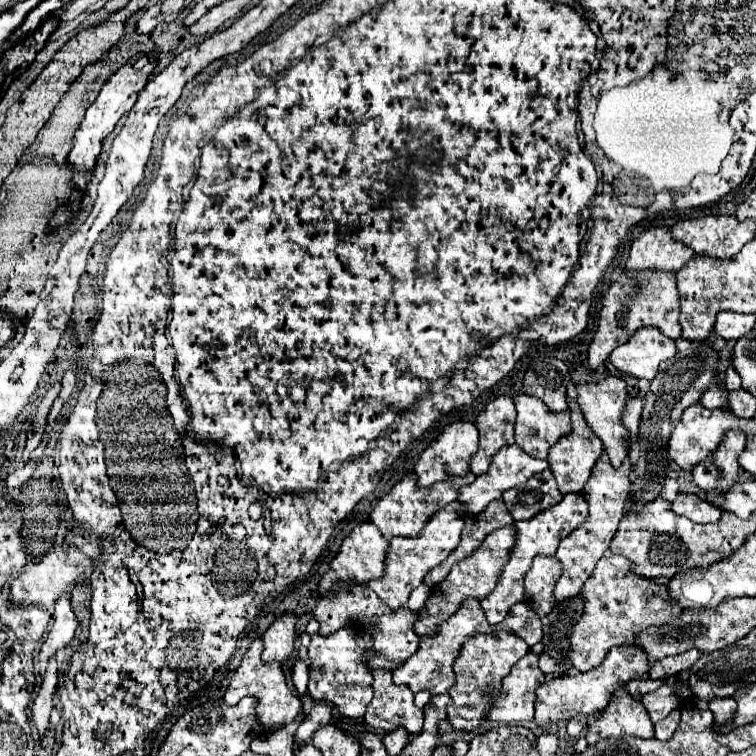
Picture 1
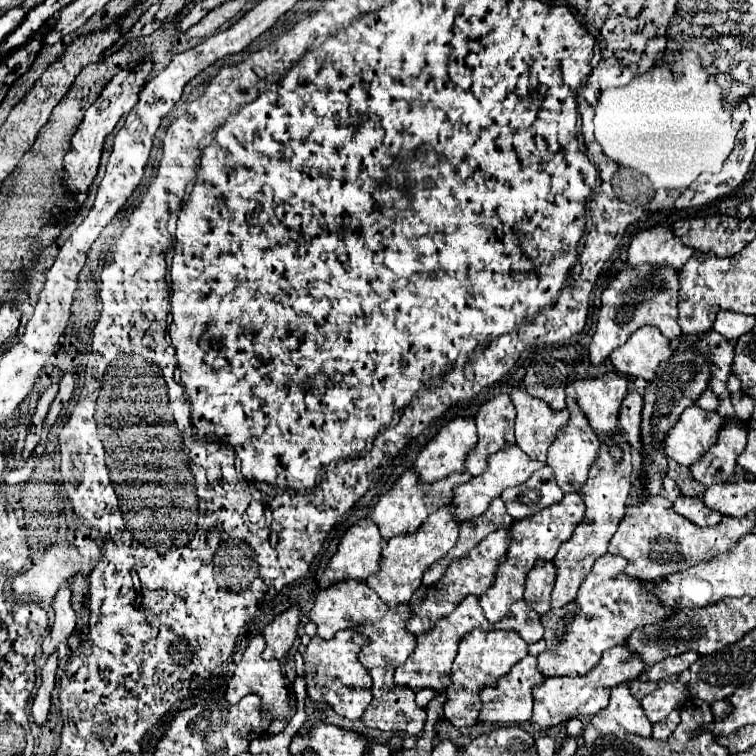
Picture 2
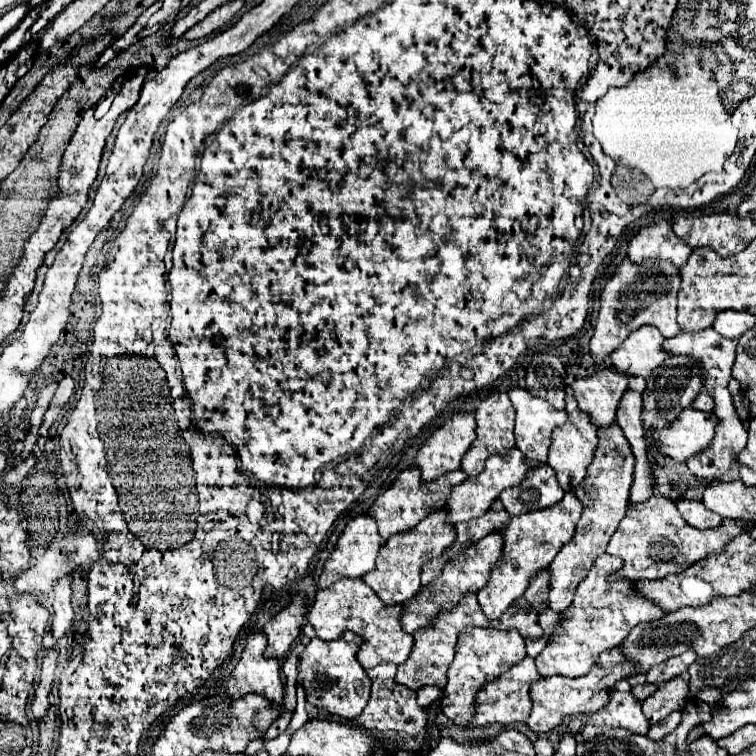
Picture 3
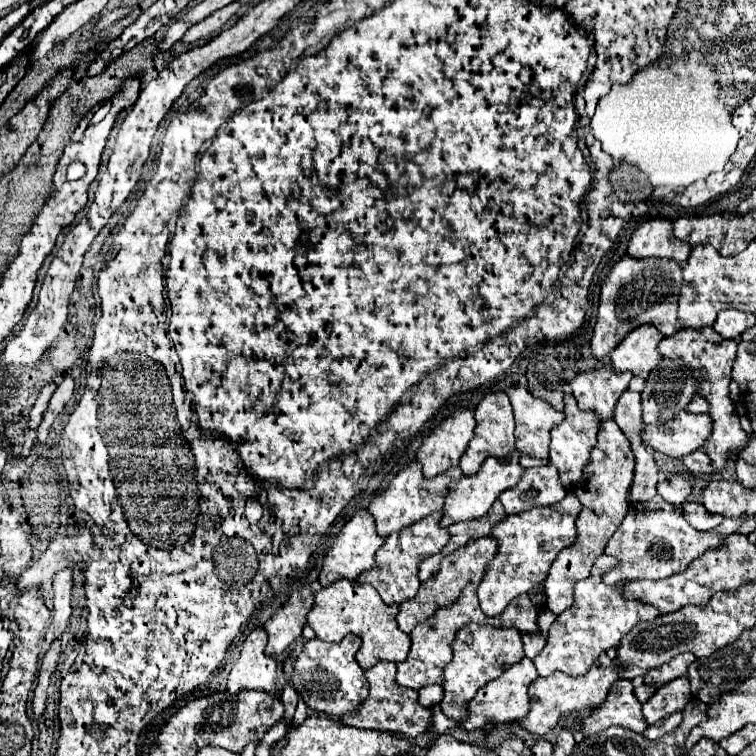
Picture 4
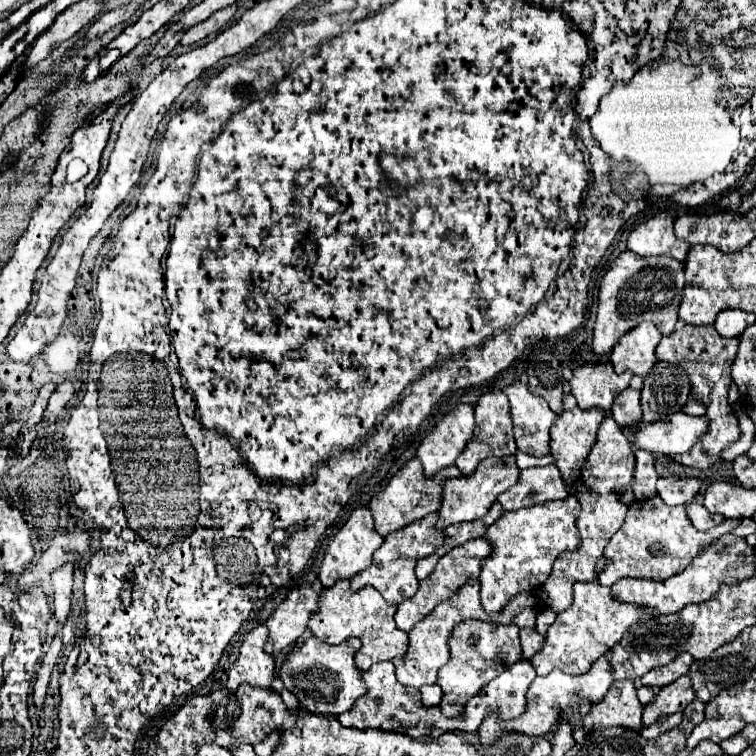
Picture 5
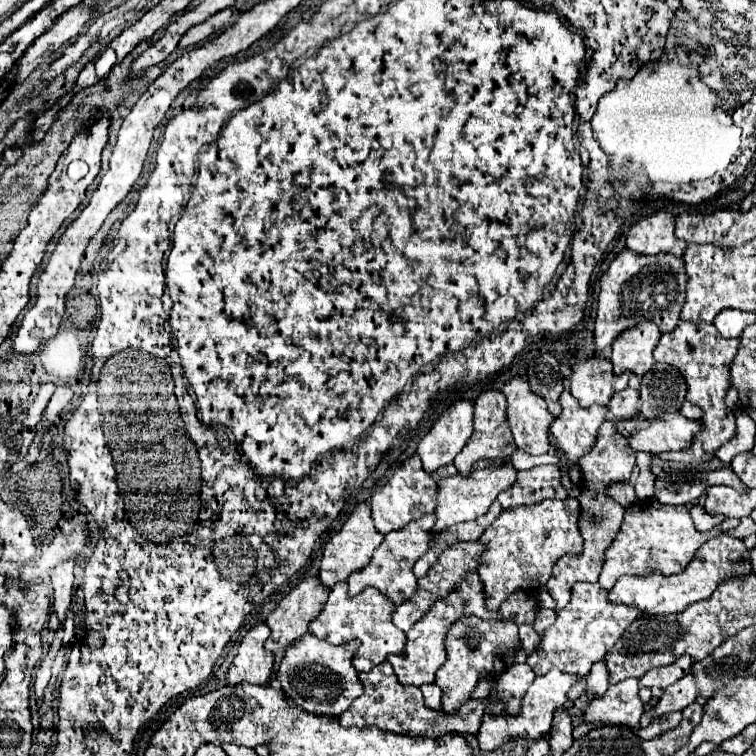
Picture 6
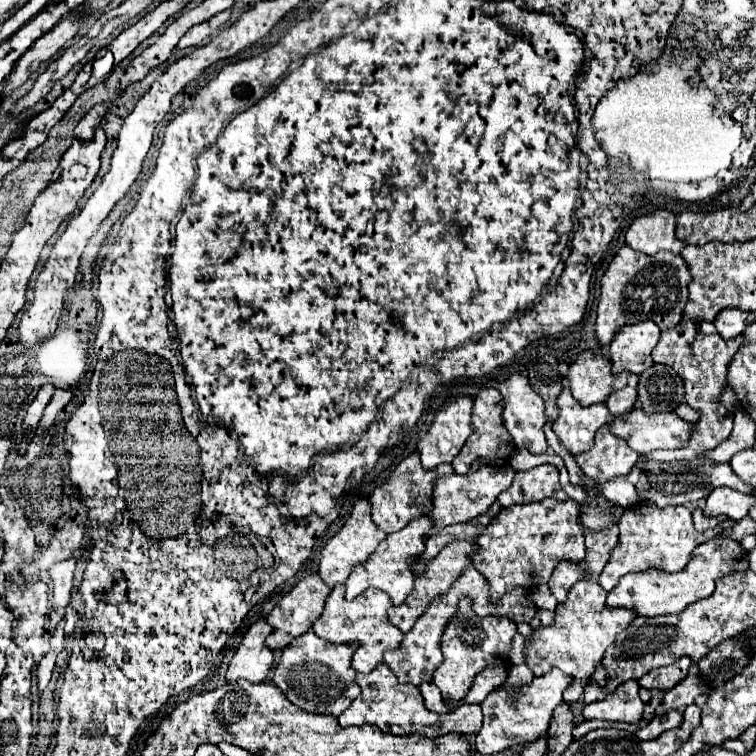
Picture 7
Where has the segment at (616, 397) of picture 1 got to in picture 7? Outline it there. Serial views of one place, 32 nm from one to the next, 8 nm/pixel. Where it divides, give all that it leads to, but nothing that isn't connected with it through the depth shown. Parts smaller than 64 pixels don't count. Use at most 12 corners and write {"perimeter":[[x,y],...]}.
{"perimeter":[[584,350],[568,368],[582,406],[606,402],[626,386],[606,354]]}

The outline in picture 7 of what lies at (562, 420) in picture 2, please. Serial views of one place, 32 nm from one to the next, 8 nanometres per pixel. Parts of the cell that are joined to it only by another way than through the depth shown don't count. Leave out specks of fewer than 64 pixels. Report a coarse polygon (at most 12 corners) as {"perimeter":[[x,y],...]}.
{"perimeter":[[520,372],[498,390],[516,448],[548,450],[544,400]]}

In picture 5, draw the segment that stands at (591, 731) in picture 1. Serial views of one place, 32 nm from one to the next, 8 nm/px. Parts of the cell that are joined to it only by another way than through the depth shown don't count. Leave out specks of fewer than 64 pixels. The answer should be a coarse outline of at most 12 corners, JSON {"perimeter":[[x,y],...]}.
{"perimeter":[[636,680],[612,682],[584,716],[588,730],[642,728]]}

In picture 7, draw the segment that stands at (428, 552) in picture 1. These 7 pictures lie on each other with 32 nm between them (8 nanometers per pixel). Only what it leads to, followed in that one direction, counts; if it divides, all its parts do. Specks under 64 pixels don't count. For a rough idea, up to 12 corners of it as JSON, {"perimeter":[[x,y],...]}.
{"perimeter":[[426,516],[388,534],[346,580],[346,598],[384,590],[394,606],[412,592],[412,556]]}

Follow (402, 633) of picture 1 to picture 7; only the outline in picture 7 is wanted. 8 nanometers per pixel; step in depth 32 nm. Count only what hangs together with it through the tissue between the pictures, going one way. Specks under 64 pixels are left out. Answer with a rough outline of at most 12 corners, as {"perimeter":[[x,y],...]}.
{"perimeter":[[344,584],[330,590],[312,632],[358,642],[352,668],[368,674],[402,632],[390,624],[386,592],[354,600]]}

